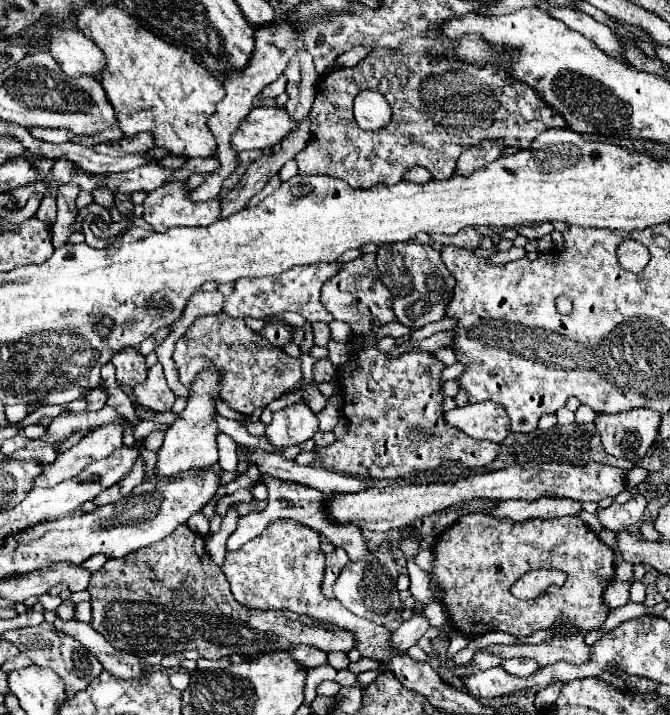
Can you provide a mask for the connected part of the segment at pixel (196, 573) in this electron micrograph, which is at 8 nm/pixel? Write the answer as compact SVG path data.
M178 526L168 538L156 542L156 546L146 546L144 550L136 550L136 554L108 560L108 564L92 574L88 584L88 592L92 594L92 628L104 634L104 638L118 650L136 654L138 658L152 652L174 654L176 650L196 650L202 658L218 660L232 654L254 658L270 650L290 650L300 644L328 652L350 652L356 646L352 630L332 626L332 622L316 622L316 618L292 614L290 610L250 610L240 606L230 592L226 576L210 560L204 544L200 534L194 534L188 526Z

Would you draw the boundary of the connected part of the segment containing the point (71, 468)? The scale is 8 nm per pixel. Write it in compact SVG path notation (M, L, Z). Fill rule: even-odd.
M118 420L112 424L100 426L88 436L84 436L74 448L66 450L64 454L58 454L58 458L52 464L44 464L42 474L40 478L36 478L34 486L42 486L42 488L56 486L62 480L68 480L80 474L94 460L102 460L110 456L114 450L122 446L122 430L126 424L128 424L126 420Z

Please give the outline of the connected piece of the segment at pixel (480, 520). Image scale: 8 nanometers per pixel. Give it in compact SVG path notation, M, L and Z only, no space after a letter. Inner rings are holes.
M470 514L458 518L450 528L438 534L434 548L432 576L440 588L440 602L450 618L454 630L466 636L480 636L492 630L502 630L516 638L526 638L536 630L550 628L558 616L566 616L576 622L582 630L594 630L604 624L608 616L608 604L604 602L604 590L614 578L614 552L578 518L564 516L556 520L526 520L522 524L496 520L486 514ZM536 568L554 568L568 574L568 580L562 586L550 586L546 594L532 600L518 600L510 594L510 586L526 572Z

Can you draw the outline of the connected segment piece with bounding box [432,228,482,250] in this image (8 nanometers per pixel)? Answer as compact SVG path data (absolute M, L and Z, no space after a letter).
M468 228L468 230L456 232L452 236L440 236L440 234L436 234L436 236L432 236L432 240L440 242L440 244L452 244L456 248L468 248L468 250L472 250L472 248L480 246L482 236L480 236L480 232L476 228Z

